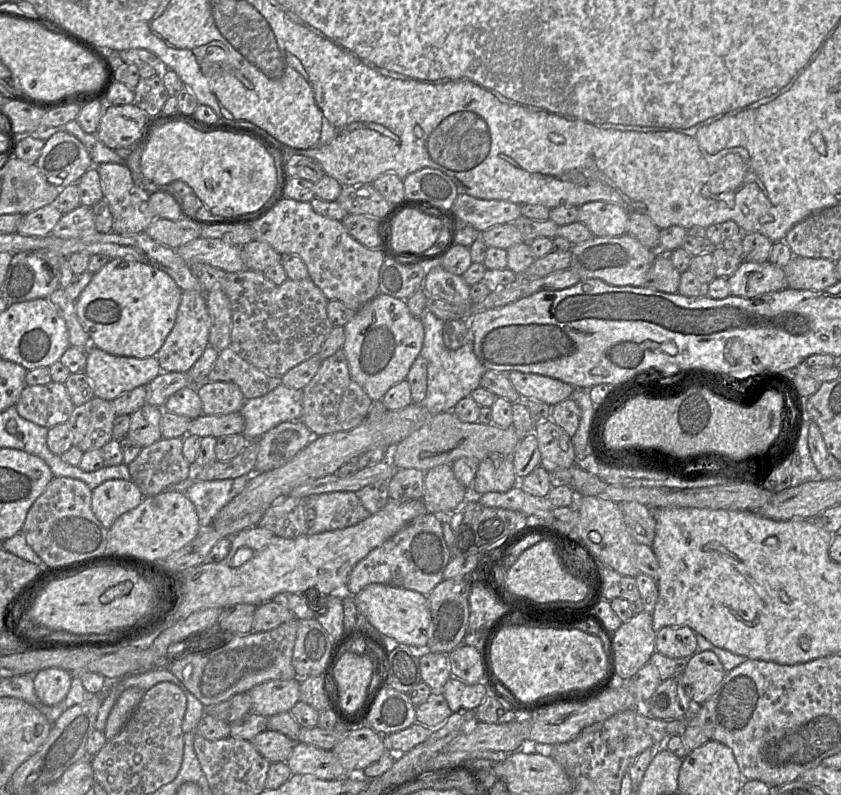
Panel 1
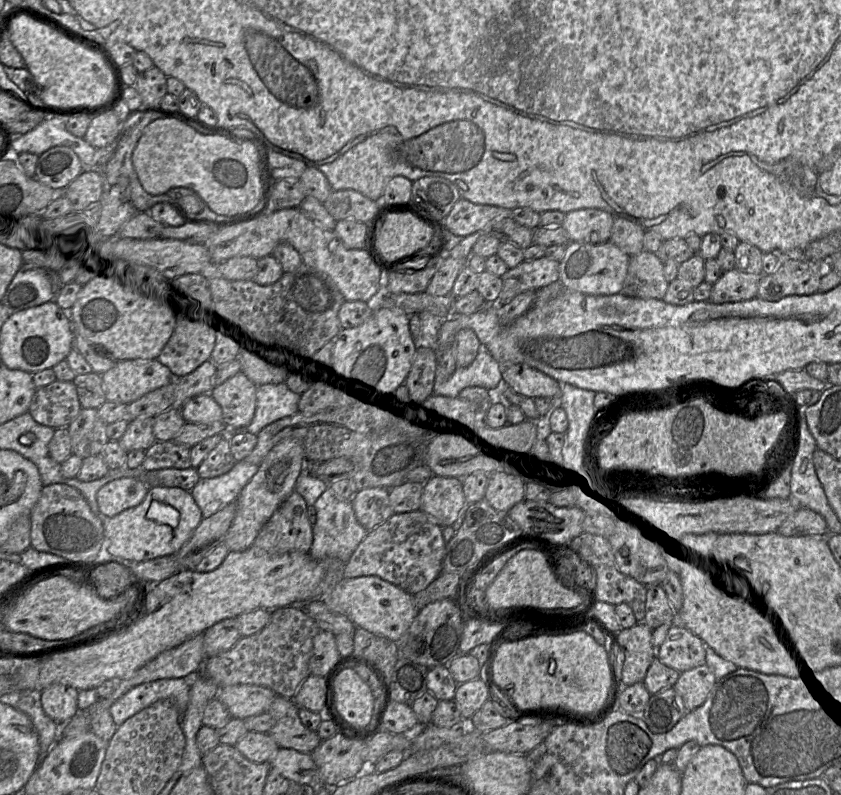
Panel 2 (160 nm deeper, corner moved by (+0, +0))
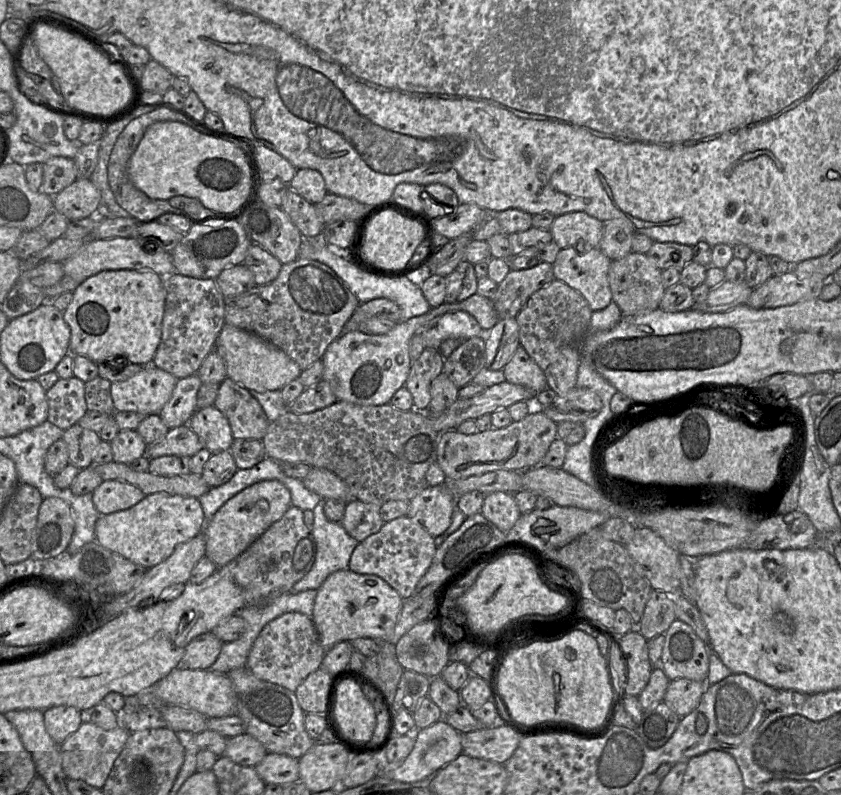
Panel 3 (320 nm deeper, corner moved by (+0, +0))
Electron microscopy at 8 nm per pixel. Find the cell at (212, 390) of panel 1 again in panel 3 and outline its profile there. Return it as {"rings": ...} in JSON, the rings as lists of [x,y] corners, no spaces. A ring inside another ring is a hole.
{"rings":[[[227,377],[219,385],[214,406],[228,419],[234,439],[262,441],[270,421],[248,389]]]}

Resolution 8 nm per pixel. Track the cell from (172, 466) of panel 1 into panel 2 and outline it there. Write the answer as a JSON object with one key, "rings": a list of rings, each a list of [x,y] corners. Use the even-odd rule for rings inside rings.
{"rings":[[[156,441],[145,451],[141,468],[146,472],[189,468],[191,467],[190,448],[174,441]]]}

